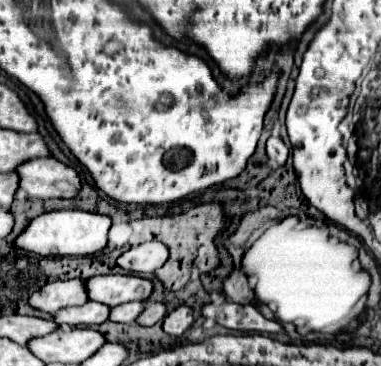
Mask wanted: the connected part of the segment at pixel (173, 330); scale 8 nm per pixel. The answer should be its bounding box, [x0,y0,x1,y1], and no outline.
[163,306,193,336]

